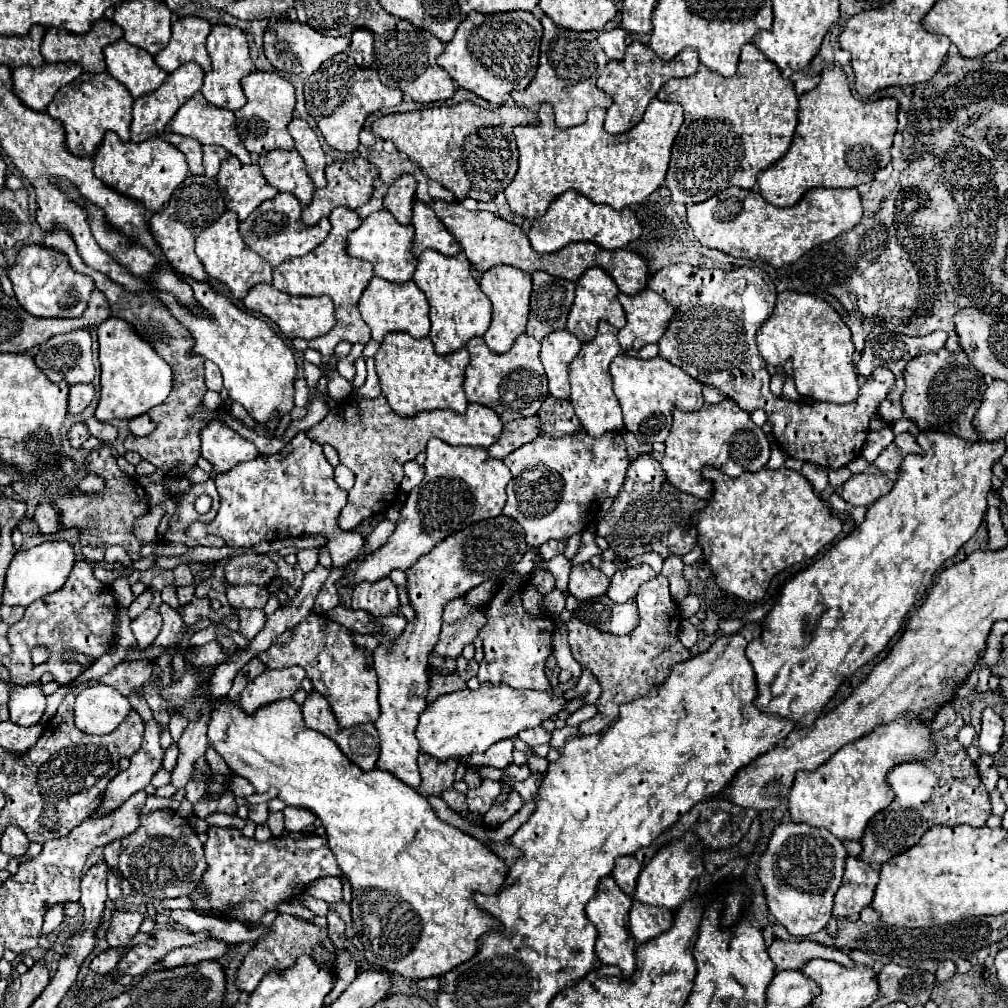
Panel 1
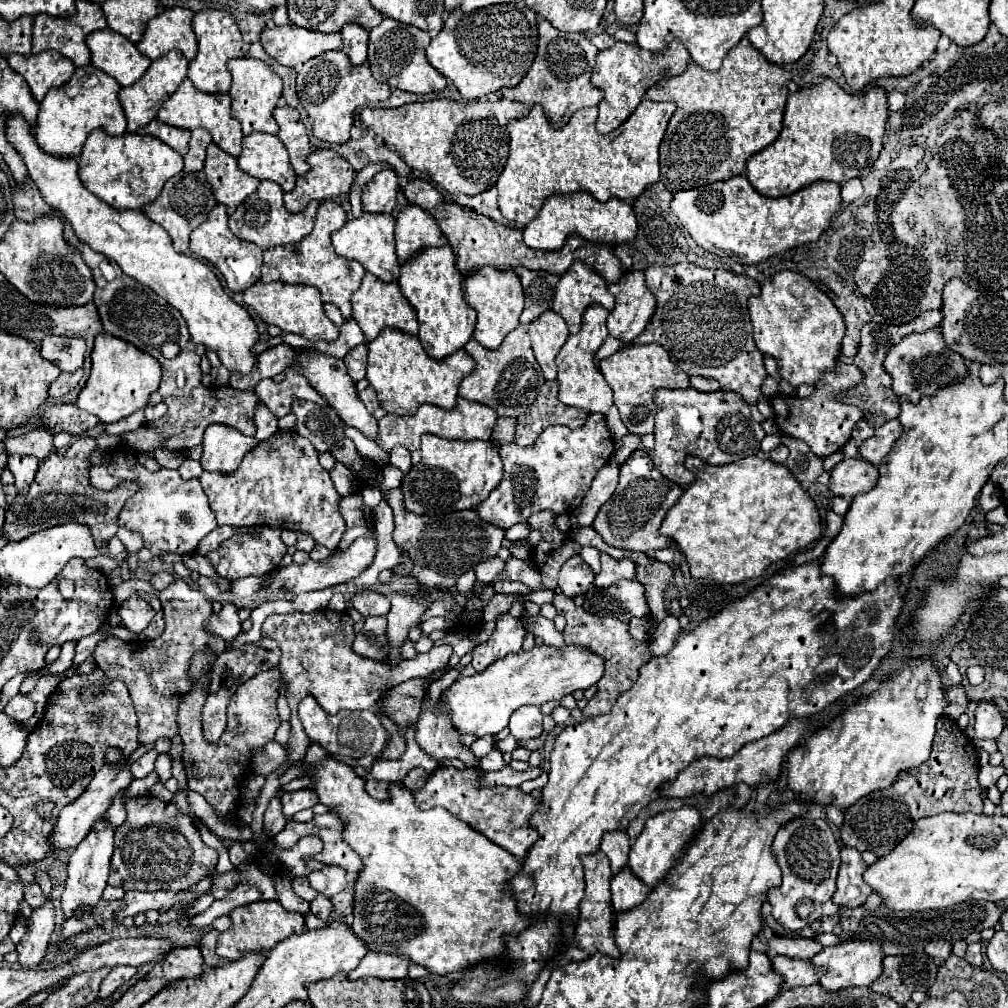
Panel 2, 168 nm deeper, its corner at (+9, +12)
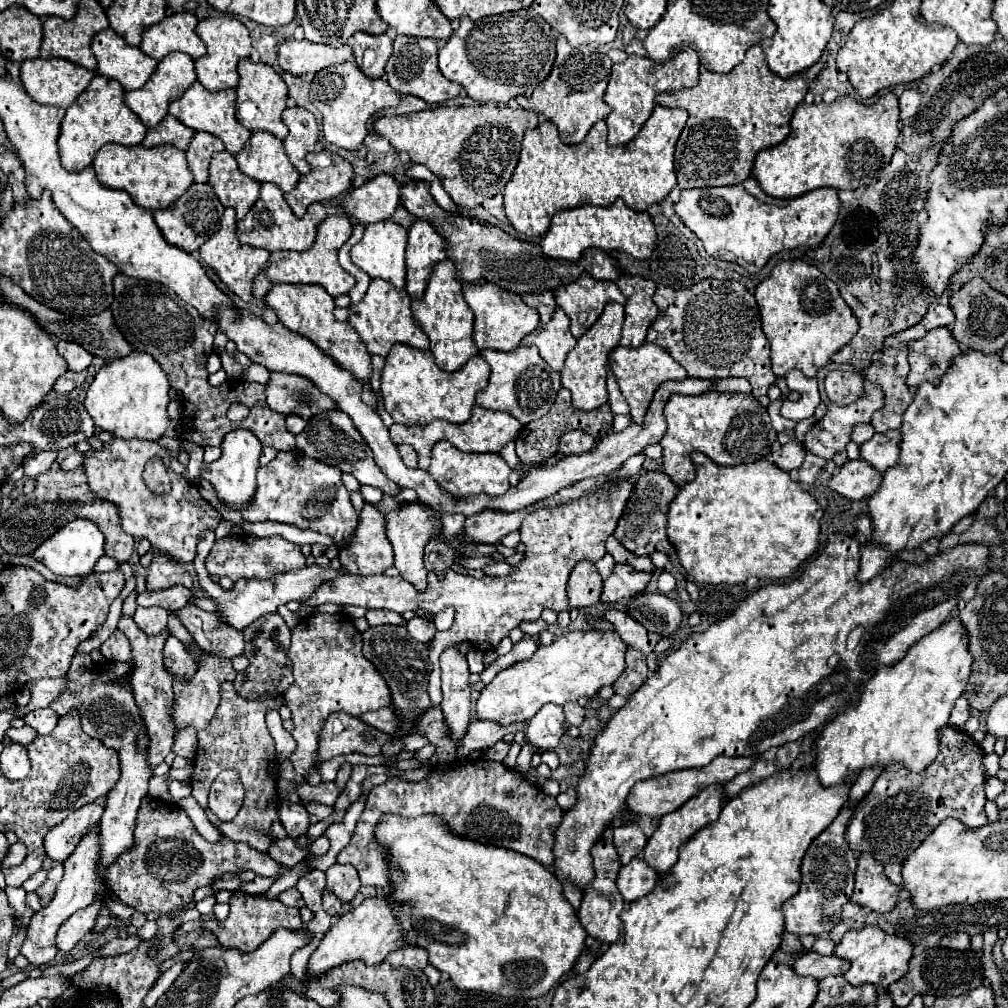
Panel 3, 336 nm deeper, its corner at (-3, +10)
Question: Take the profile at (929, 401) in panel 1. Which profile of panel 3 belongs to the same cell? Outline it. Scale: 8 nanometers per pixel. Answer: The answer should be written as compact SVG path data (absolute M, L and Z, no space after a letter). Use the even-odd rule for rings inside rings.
M947 328L931 330L923 340L909 344L909 366L907 386L919 386L921 382L939 384L941 376L951 366L953 356L961 354L959 344Z

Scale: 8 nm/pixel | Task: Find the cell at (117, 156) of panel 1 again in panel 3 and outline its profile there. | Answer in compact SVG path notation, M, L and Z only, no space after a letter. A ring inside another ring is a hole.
M107 144L95 154L93 168L97 172L97 180L103 186L125 190L137 206L151 212L169 208L171 202L175 202L175 198L181 198L181 194L193 184L185 152L175 150L175 146L167 146L167 144L155 148Z

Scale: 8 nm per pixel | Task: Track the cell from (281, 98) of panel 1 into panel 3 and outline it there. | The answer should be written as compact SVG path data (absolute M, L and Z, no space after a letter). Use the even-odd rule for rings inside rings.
M249 58L241 60L237 64L239 70L239 86L237 86L237 120L251 132L255 130L265 130L275 134L277 138L287 136L287 126L281 120L281 114L285 110L285 100L287 100L287 84L283 78L267 64L255 64Z

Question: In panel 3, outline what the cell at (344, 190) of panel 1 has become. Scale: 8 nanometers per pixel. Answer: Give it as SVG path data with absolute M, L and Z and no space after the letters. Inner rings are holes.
M329 150L305 156L311 172L299 178L299 184L285 194L287 204L295 216L303 216L307 206L313 202L323 202L341 196L351 188L353 166L339 154Z

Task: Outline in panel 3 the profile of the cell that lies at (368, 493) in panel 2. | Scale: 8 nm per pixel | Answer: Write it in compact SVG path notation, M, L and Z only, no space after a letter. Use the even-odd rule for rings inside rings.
M361 486L361 496L363 496L363 500L369 502L369 504L377 504L377 502L383 498L381 490L379 490L379 488L371 488L371 486Z

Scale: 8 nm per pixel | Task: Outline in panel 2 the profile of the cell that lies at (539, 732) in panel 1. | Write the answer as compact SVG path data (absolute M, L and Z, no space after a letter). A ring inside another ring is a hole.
M527 706L527 708L519 708L511 714L509 720L509 730L517 740L529 740L529 738L537 738L543 732L543 724L541 724L541 710L539 706Z

